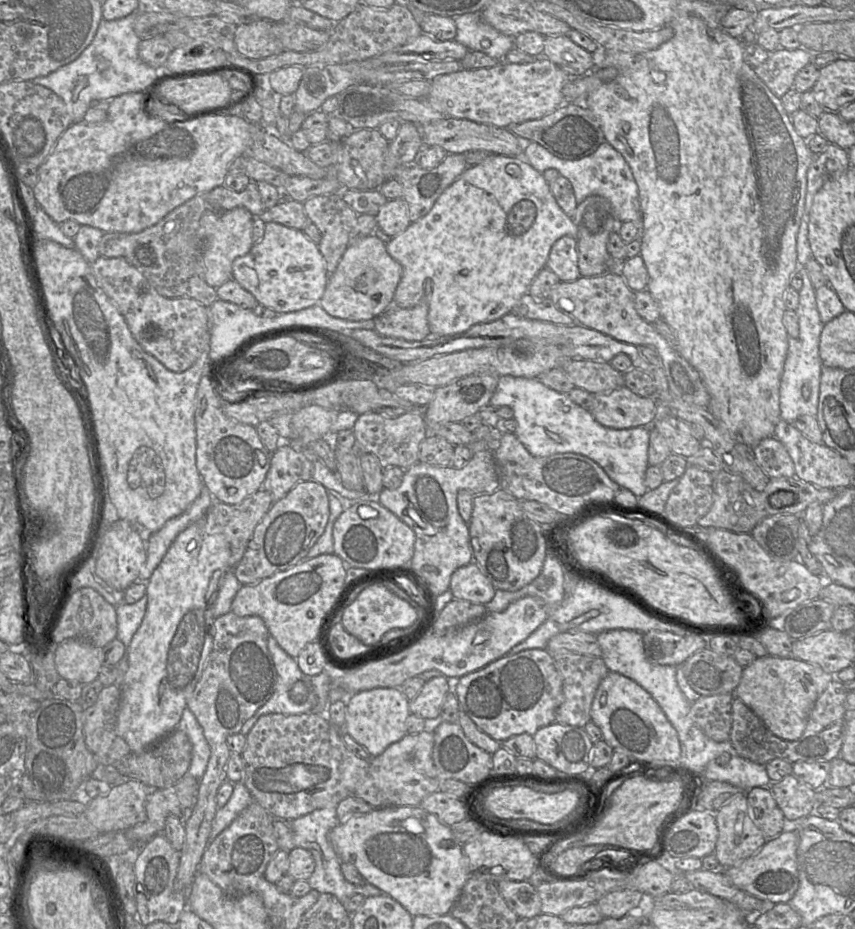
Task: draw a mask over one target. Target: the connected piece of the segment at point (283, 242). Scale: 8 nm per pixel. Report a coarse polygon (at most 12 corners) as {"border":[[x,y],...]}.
{"border":[[267,222],[233,279],[277,314],[319,304],[318,244]]}

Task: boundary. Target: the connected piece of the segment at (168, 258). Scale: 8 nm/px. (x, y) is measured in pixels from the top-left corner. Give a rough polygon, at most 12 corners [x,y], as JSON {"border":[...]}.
{"border":[[256,182],[198,194],[141,232],[105,233],[164,297],[208,308],[200,219],[266,211]]}

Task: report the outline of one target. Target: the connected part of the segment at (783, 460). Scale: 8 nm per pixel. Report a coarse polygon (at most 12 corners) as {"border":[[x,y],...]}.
{"border":[[769,437],[753,455],[770,477],[794,477],[785,446]]}

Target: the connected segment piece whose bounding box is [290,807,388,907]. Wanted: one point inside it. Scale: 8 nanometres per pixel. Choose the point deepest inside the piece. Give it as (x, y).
(311, 831)

